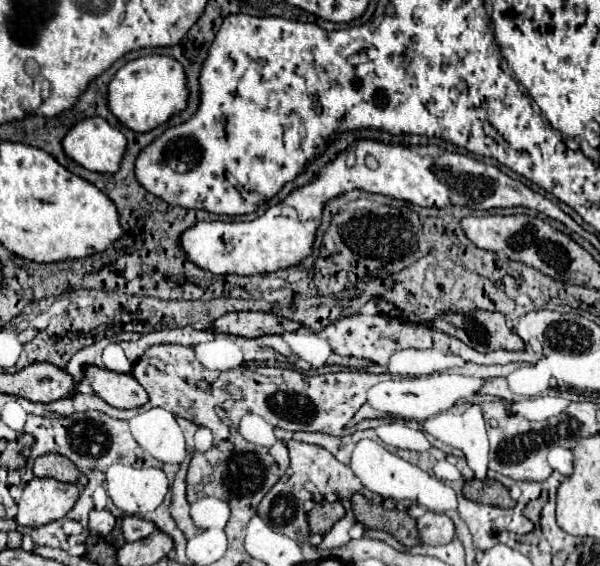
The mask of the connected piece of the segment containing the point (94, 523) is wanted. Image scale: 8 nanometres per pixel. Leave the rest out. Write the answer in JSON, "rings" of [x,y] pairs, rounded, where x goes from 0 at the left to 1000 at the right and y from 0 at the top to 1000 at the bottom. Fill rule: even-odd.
{"rings":[[[152,901],[148,908],[148,936],[165,943],[165,947],[178,947],[192,929],[192,915],[182,901]]]}

